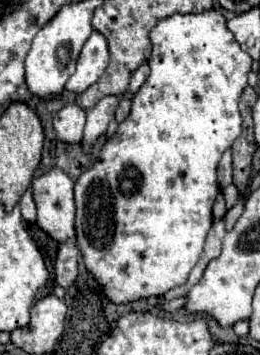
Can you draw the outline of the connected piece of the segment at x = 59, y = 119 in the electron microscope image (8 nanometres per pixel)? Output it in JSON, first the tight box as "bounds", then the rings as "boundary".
{"bounds":[53,103,85,143],"boundary":[[[67,103],[53,119],[57,137],[65,143],[79,143],[83,139],[85,111],[77,103]]]}

